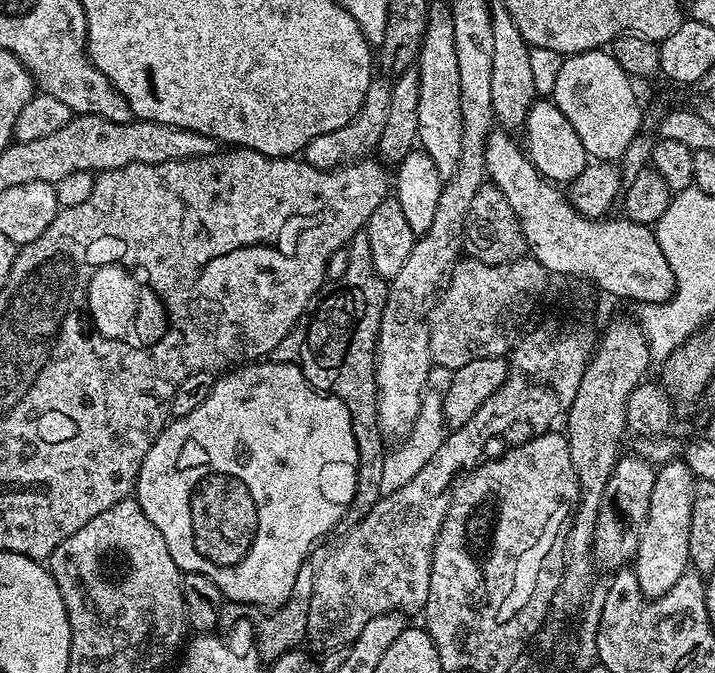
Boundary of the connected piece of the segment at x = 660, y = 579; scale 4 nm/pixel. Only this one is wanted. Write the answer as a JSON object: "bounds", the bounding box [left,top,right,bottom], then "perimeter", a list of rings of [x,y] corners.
{"bounds":[634,458,697,600],"perimeter":[[[680,458],[670,461],[668,464],[661,464],[656,468],[654,490],[650,494],[650,514],[646,518],[646,526],[642,530],[642,542],[638,542],[638,550],[634,561],[638,586],[647,599],[656,600],[662,594],[666,594],[666,590],[671,590],[674,582],[678,582],[678,578],[682,578],[682,574],[689,571],[690,514],[694,506],[696,481],[697,477],[693,476],[690,466]]]}

